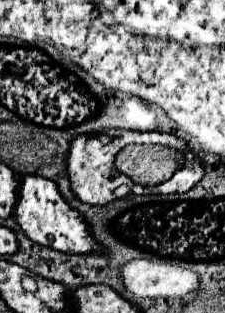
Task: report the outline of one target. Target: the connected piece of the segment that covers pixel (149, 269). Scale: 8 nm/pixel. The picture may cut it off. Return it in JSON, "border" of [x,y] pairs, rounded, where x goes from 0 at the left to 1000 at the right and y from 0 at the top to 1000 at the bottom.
{"border":[[[591,827],[564,834],[529,853],[529,885],[538,885],[538,911],[556,930],[591,936],[600,949],[822,949],[840,930],[876,923],[884,911],[884,885],[858,866],[804,859],[804,853],[769,853],[769,847],[707,847],[707,840],[671,840],[653,827]]]}

